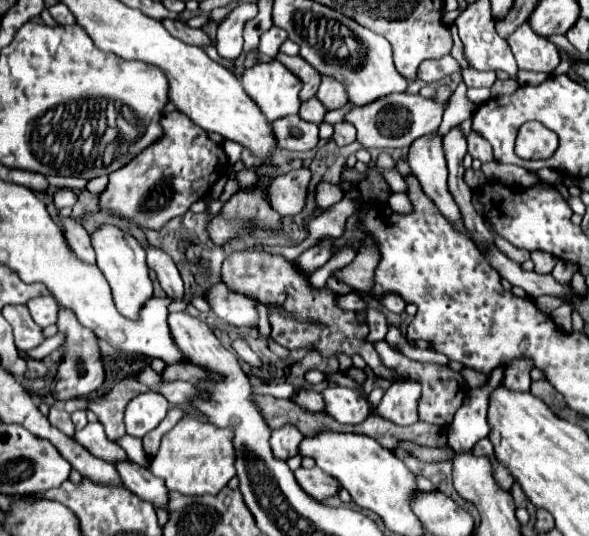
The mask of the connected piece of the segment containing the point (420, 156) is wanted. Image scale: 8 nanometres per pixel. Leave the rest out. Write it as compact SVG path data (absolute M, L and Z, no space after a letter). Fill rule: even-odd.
M432 133L432 135L416 141L416 145L410 147L408 163L410 163L412 175L418 179L424 193L434 201L438 211L450 221L450 225L456 231L470 237L470 233L464 227L460 207L452 199L448 185L446 185L448 169L446 169L444 151L442 151L442 139Z

